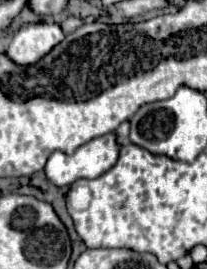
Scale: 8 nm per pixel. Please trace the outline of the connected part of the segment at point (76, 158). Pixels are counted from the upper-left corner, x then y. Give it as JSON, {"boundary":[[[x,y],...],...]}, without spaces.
{"boundary":[[[109,133],[91,139],[71,155],[63,151],[55,151],[45,165],[45,173],[49,181],[63,187],[63,185],[71,185],[81,177],[95,179],[97,175],[109,171],[117,163],[117,159],[119,159],[117,135]]]}

